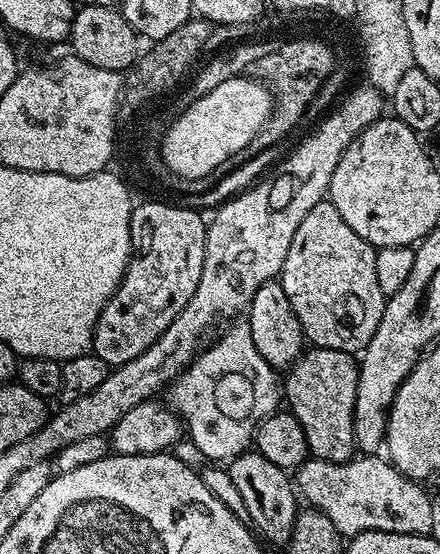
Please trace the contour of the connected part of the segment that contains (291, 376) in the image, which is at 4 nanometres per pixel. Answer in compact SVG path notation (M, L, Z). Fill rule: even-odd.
M308 347L286 373L285 400L301 422L310 455L317 460L346 464L356 455L353 418L360 361L350 352Z

